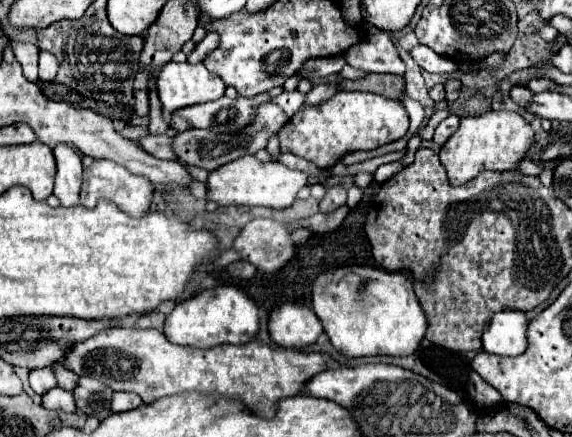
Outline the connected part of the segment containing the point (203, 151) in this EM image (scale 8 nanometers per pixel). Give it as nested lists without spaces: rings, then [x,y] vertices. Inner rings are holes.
[[[293,90],[293,92],[281,92],[279,96],[271,98],[269,102],[261,104],[255,112],[255,118],[249,126],[245,126],[241,132],[223,132],[223,134],[217,134],[217,132],[211,132],[211,130],[187,130],[187,132],[175,132],[173,134],[173,148],[175,148],[175,154],[179,156],[179,162],[181,164],[187,164],[187,166],[199,166],[199,168],[205,168],[205,170],[215,170],[227,162],[233,162],[235,158],[241,158],[245,154],[255,154],[259,150],[263,150],[267,146],[267,140],[277,134],[287,122],[289,118],[303,106],[303,100],[305,100],[305,94],[301,94],[299,90]]]

